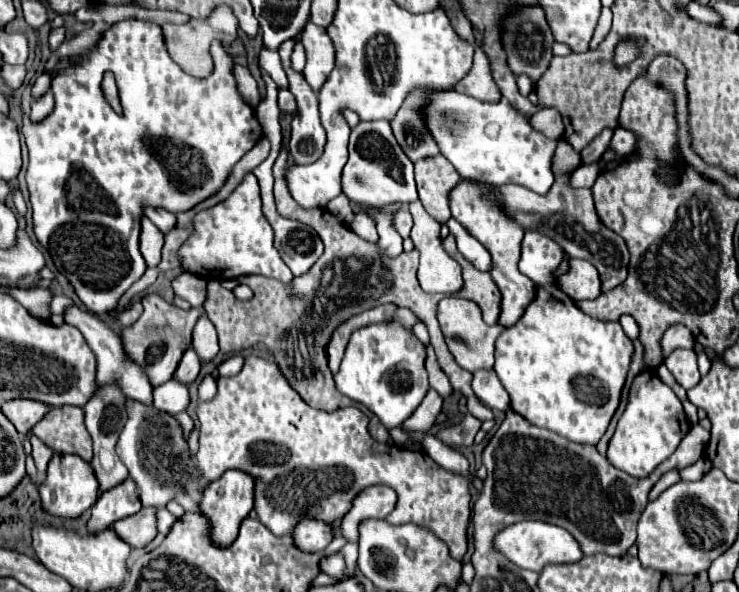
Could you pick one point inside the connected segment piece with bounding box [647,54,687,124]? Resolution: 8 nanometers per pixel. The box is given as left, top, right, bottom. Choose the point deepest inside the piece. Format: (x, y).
(666, 72)

